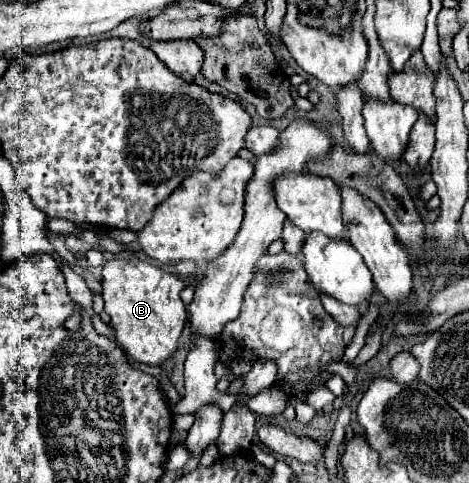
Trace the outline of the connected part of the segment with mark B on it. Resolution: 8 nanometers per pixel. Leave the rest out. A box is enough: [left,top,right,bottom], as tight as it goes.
[103,259,187,365]

